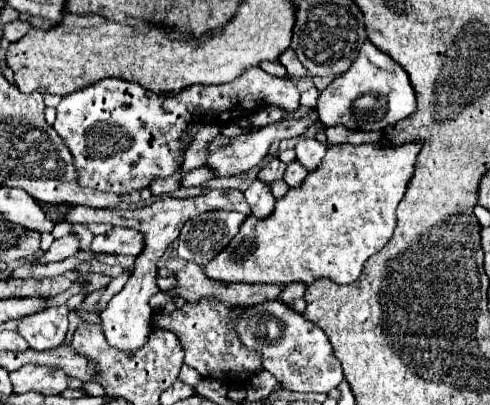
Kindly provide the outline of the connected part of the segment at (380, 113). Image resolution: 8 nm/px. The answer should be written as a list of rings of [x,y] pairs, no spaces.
[[[364,42],[358,58],[338,78],[334,78],[322,92],[316,102],[316,112],[320,116],[320,122],[324,126],[334,126],[334,124],[344,124],[350,130],[384,130],[388,124],[394,124],[406,116],[410,116],[416,110],[416,96],[412,90],[412,84],[408,80],[408,74],[404,72],[402,66],[398,66],[390,56],[382,54],[372,42]]]

